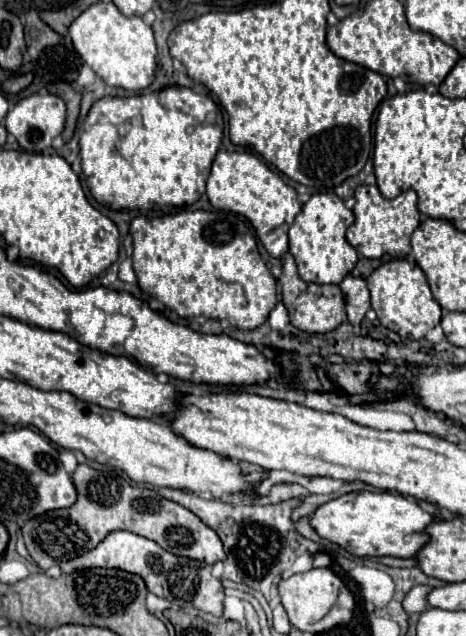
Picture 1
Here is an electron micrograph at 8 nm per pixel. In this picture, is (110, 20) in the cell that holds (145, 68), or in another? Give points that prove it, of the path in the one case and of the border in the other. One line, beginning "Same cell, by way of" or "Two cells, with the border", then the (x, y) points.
Same cell, by way of (143, 59)

